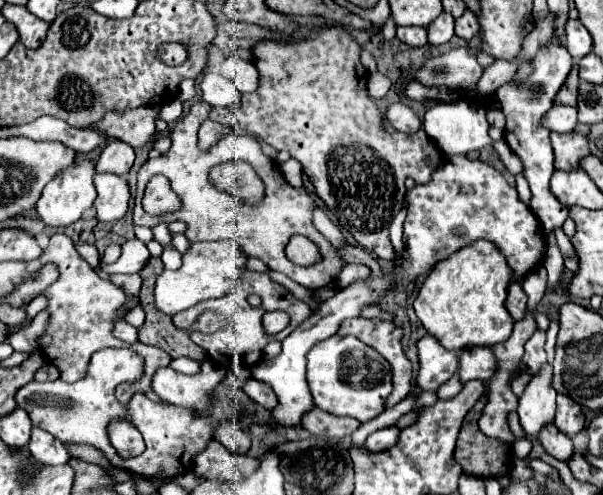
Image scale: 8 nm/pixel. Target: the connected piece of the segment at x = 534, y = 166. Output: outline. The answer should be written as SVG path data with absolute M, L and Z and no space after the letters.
M552 38L536 56L534 56L534 72L528 78L528 82L522 88L516 88L512 82L500 86L496 90L496 98L502 104L502 110L506 114L506 132L504 138L508 146L520 156L524 164L524 176L530 184L532 198L530 206L534 214L538 214L538 220L542 222L542 228L546 234L554 234L554 228L562 226L564 220L568 218L568 208L558 202L558 198L550 190L550 176L554 172L554 152L550 146L550 130L542 126L544 114L552 108L552 100L558 94L560 86L564 84L570 68L572 68L572 56L564 46Z

